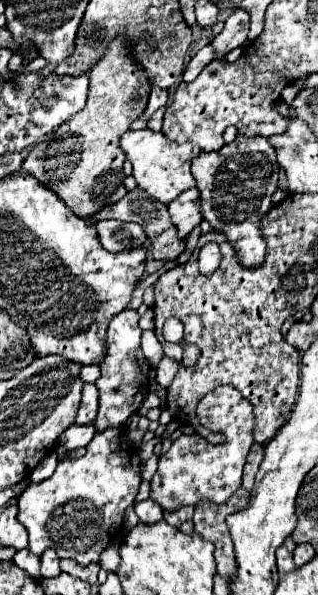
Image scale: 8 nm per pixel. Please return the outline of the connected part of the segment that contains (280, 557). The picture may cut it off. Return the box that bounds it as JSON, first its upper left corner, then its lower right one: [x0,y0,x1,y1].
[276,538,296,576]

